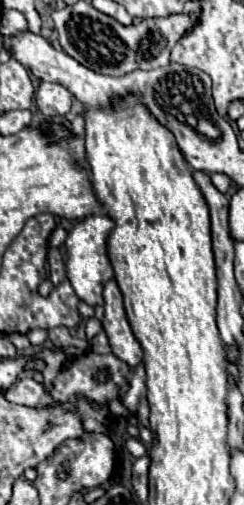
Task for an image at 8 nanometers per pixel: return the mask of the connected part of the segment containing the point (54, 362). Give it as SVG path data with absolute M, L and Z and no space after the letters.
M46 347L46 349L35 353L32 358L34 360L41 359L46 361L46 369L44 369L42 375L44 375L44 387L46 387L46 391L50 391L52 385L54 385L54 379L56 379L56 375L58 375L58 371L60 371L60 367L62 367L62 361L66 359L66 355L60 353L60 351L50 351L50 349Z

